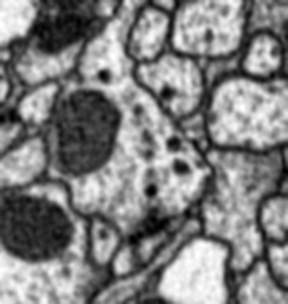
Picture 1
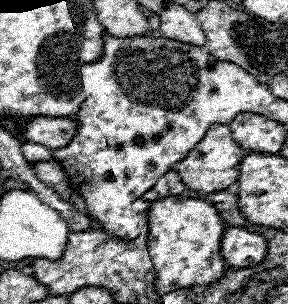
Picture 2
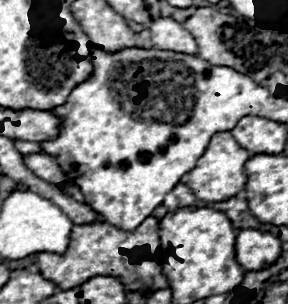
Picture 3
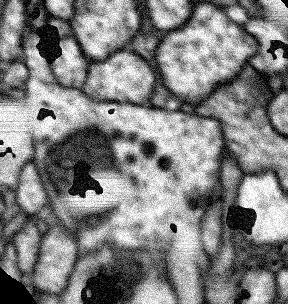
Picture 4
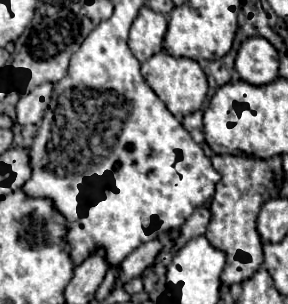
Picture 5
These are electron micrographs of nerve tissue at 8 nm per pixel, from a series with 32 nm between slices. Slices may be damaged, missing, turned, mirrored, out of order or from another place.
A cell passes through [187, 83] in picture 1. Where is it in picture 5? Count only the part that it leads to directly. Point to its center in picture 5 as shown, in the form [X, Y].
[181, 84]

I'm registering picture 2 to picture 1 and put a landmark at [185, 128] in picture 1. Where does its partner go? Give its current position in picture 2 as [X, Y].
[167, 176]

